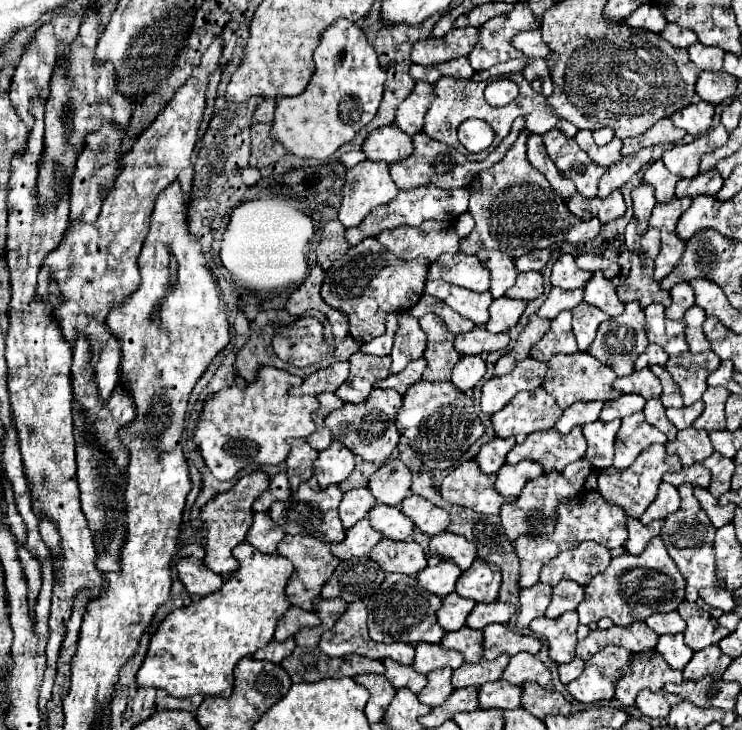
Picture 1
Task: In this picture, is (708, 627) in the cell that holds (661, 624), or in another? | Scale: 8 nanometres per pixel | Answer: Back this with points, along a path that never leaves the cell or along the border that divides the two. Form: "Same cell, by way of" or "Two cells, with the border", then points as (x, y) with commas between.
Two cells, with the border (677, 610), (679, 612), (679, 615), (681, 615), (681, 617), (685, 620), (686, 623), (686, 629), (684, 633)

